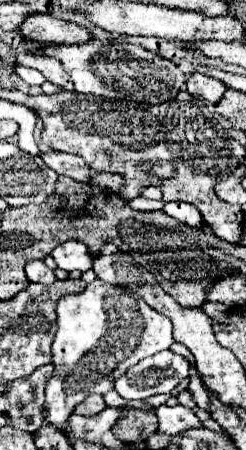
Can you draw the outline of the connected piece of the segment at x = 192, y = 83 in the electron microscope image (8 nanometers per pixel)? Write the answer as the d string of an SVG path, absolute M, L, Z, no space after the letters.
M193 73L189 79L187 79L187 91L195 97L203 97L211 103L217 103L221 97L223 97L223 91L225 91L225 85L219 83L217 79L211 79L207 75L201 75L201 73Z

